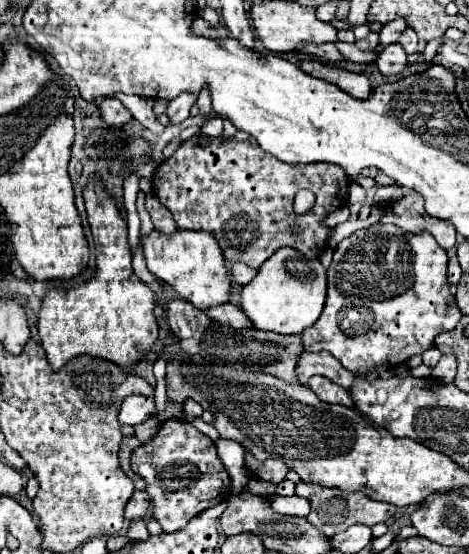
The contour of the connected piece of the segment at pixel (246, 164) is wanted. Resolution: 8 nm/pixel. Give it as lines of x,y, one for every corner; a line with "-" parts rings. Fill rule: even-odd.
205,134
185,140
153,176
155,196
171,210
181,230
205,230
213,234
225,260
245,262
255,270
281,246
293,246
307,258
319,258
333,234
333,228
325,226
325,218
345,204
345,186
347,174
341,166
285,166
261,150
255,138
239,142
221,136
209,138
-
301,188
309,188
317,196
317,202
309,212
297,216
293,212
293,198
-
291,226
299,228
299,236
293,238

